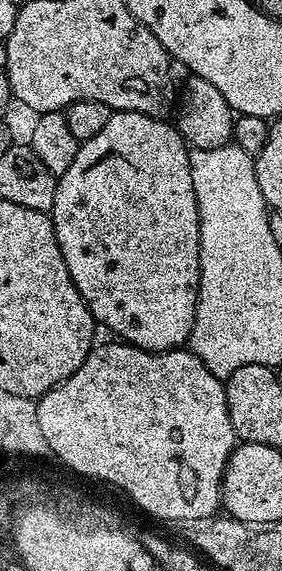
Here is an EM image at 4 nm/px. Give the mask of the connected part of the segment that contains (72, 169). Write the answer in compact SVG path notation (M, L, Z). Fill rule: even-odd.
M111 111L108 123L101 128L100 134L96 134L96 138L88 138L79 143L76 162L72 162L72 166L68 166L68 170L64 170L64 174L58 177L56 202L52 213L56 242L60 242L60 254L64 254L64 266L68 266L68 274L95 321L101 327L103 324L108 331L115 332L119 341L133 344L146 352L170 352L173 348L183 347L190 340L200 286L200 222L196 190L192 190L191 149L177 127L173 123L165 124L164 121L165 119L157 116L139 112Z

